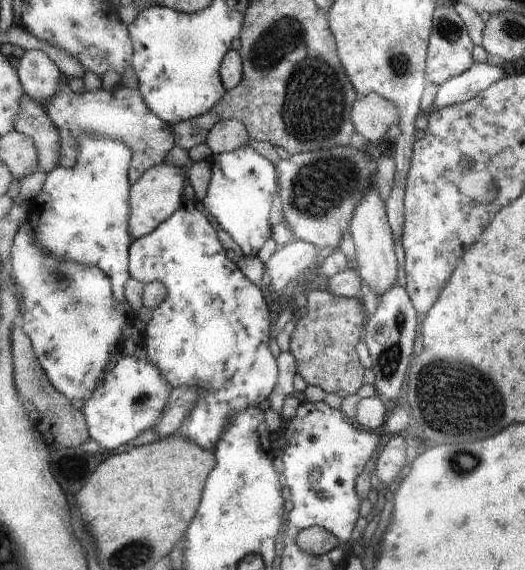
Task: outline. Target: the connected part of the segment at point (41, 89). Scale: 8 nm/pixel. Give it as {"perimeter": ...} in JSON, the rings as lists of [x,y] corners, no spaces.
{"perimeter":[[[25,51],[17,70],[22,88],[41,106],[47,106],[51,98],[59,92],[64,72],[44,51]]]}

